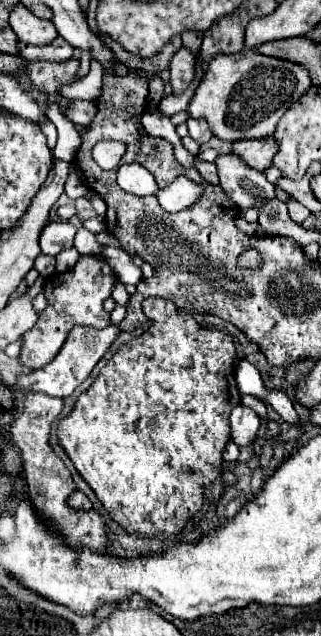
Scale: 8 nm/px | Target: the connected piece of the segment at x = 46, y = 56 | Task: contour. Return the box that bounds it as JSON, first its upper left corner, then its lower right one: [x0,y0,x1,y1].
[18,36,72,62]

